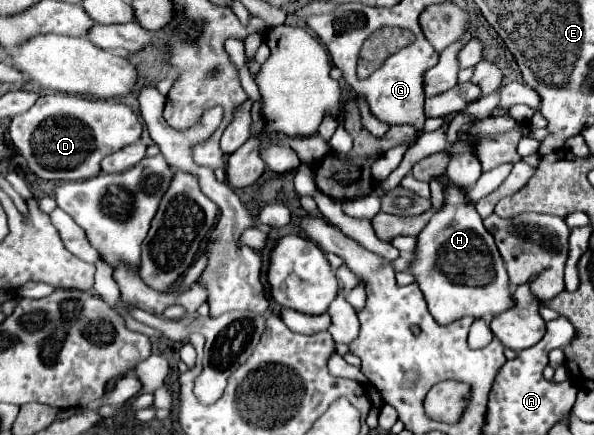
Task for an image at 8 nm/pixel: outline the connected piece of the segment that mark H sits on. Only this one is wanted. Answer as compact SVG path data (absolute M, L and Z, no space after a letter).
M455 185L445 187L445 205L441 211L437 211L431 221L423 227L423 231L417 235L417 253L413 261L413 275L425 295L425 301L429 305L431 315L439 325L449 325L465 315L471 315L475 319L487 317L487 315L499 315L515 305L515 297L509 287L505 263L497 251L497 245L493 241L493 235L483 227L483 221L473 205L465 201L465 191L457 189Z

